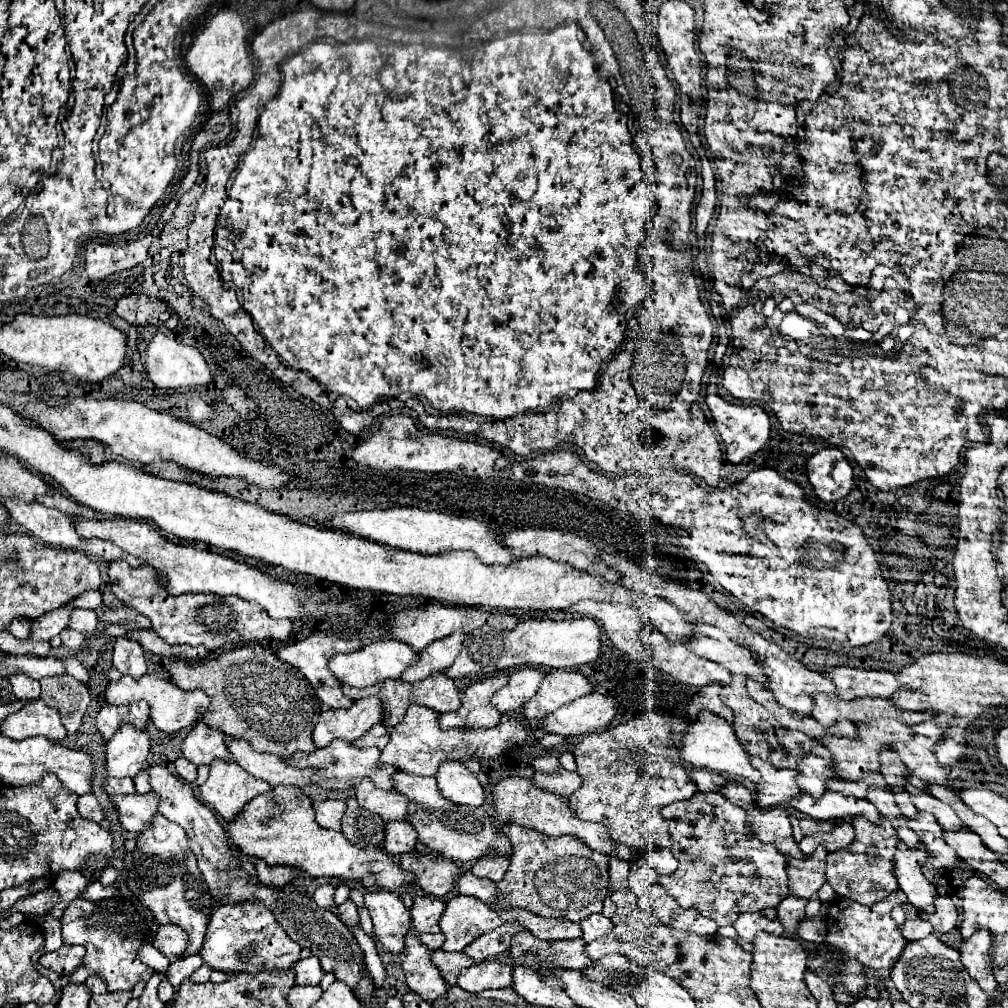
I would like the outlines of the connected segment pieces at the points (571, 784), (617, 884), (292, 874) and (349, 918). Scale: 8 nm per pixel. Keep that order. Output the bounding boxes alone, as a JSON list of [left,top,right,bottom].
[[534,772,580,798],[610,856,630,890],[256,860,296,888],[338,900,358,930]]

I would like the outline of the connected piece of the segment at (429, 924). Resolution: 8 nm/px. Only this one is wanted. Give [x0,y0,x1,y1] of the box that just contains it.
[412,896,446,932]

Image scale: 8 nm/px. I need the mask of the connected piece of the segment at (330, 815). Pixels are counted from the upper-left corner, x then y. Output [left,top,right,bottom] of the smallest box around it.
[314,800,346,830]

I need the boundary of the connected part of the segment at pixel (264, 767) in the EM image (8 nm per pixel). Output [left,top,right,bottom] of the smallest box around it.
[226,736,312,788]

